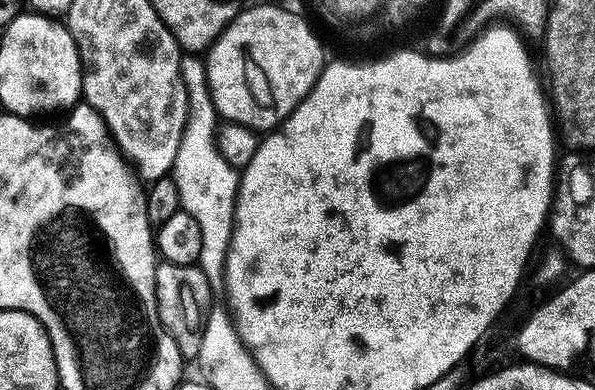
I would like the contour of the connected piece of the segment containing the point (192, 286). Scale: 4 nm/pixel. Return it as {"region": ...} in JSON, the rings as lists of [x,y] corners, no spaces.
{"region":[[[163,261],[156,266],[155,298],[158,299],[158,315],[162,325],[177,343],[184,360],[193,361],[198,358],[213,301],[211,296],[213,290],[207,276],[197,265],[169,264]]]}

